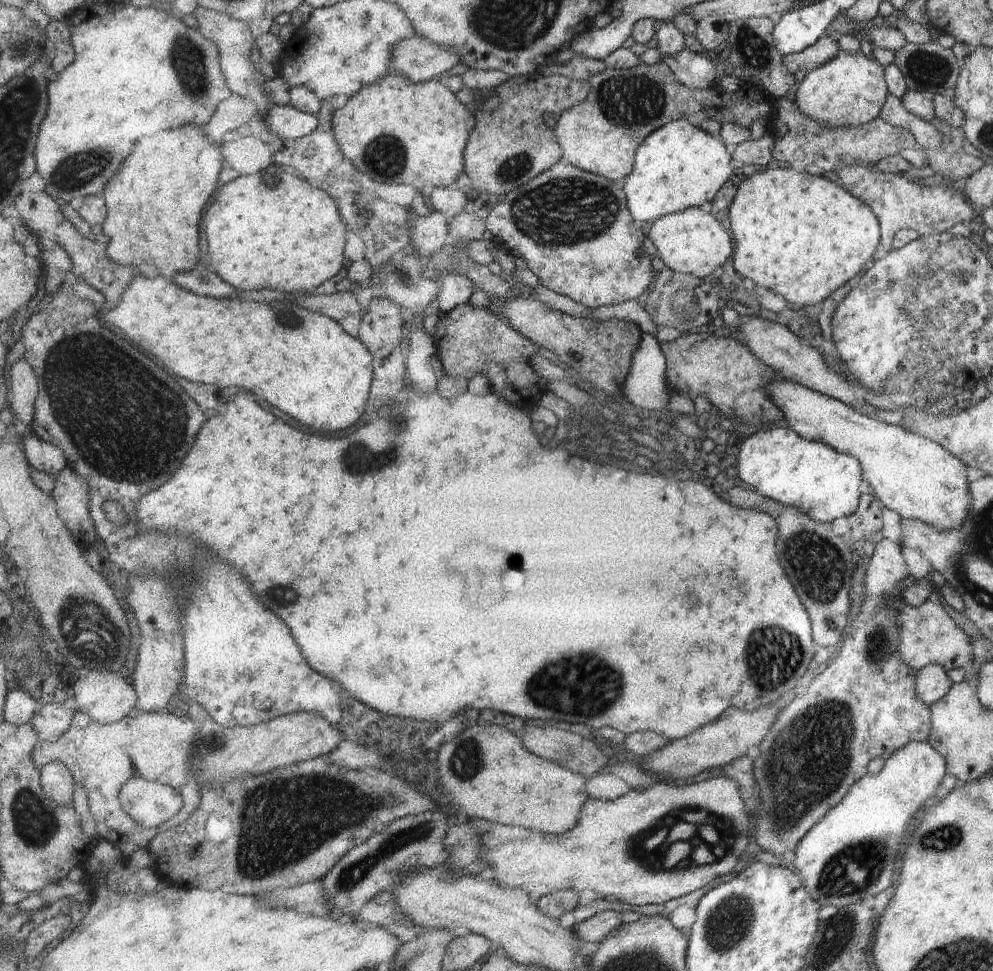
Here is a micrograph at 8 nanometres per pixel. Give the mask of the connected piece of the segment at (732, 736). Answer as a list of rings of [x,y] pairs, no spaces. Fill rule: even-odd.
[[[777,704],[757,708],[755,712],[743,712],[737,708],[727,708],[727,712],[723,712],[719,722],[707,724],[686,738],[673,740],[661,751],[652,753],[649,757],[636,759],[642,767],[669,781],[671,778],[691,778],[704,770],[724,767],[732,760],[746,755],[749,746],[759,745],[765,734],[772,729],[780,711],[781,708]]]

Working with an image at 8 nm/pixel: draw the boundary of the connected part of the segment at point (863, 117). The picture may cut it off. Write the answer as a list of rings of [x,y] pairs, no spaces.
[[[838,51],[823,66],[808,71],[794,94],[794,104],[812,121],[829,127],[856,127],[878,117],[888,91],[884,82],[883,67],[875,58],[856,53]]]

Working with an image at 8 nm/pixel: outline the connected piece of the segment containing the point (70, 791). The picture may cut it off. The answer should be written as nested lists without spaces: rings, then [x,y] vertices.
[[[52,761],[41,770],[44,790],[55,803],[71,806],[76,792],[76,781],[71,770],[60,761]]]

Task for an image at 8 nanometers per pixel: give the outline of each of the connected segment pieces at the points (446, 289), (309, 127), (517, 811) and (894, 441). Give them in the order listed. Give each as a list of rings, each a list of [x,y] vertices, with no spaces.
[[[449,273],[438,277],[441,281],[438,292],[438,305],[443,316],[451,313],[455,308],[465,305],[471,300],[473,286],[476,285],[465,276]]]
[[[292,104],[273,105],[265,117],[269,130],[277,132],[283,139],[301,139],[318,130],[320,121],[317,115],[298,110]]]
[[[473,726],[465,730],[461,736],[442,745],[437,754],[437,772],[439,774],[439,789],[449,802],[454,806],[457,819],[468,817],[483,818],[503,825],[523,827],[527,830],[535,830],[561,836],[573,830],[579,824],[583,804],[587,802],[588,778],[563,768],[557,762],[549,762],[531,754],[523,740],[515,736],[505,726]]]
[[[773,380],[766,387],[766,394],[783,413],[782,423],[789,426],[800,438],[820,441],[836,452],[853,456],[860,465],[862,479],[867,482],[881,506],[896,513],[901,519],[921,522],[939,533],[959,528],[967,518],[972,499],[968,492],[966,465],[951,456],[939,444],[905,430],[895,422],[889,424],[873,420],[867,413],[858,412],[837,400],[787,380]]]

